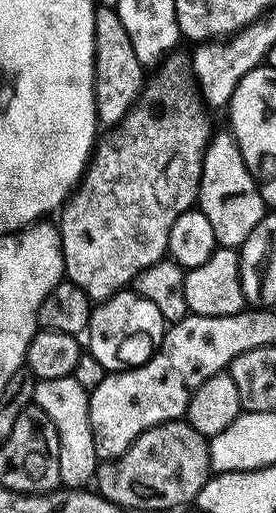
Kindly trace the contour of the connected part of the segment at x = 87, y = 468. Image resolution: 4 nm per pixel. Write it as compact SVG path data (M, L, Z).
M75 376L62 379L37 380L34 403L54 423L58 431L58 471L65 489L82 489L93 484L98 458L94 451L94 435L90 427L89 390L76 381Z

